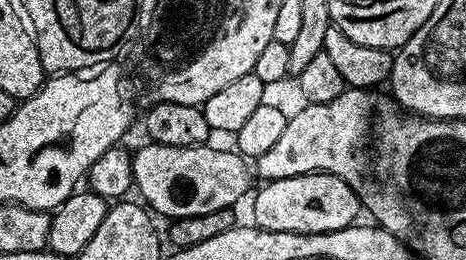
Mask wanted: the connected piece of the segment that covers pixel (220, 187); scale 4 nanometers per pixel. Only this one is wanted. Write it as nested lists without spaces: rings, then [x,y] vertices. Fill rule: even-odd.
[[[147,142],[145,146],[146,147],[140,148],[139,151],[135,150],[133,152],[134,160],[132,161],[132,173],[134,174],[134,187],[136,188],[136,191],[139,191],[139,193],[142,194],[142,196],[140,196],[141,202],[145,204],[155,216],[167,215],[167,220],[170,221],[183,219],[184,217],[200,217],[200,213],[216,213],[216,209],[231,209],[235,206],[234,203],[240,202],[246,194],[246,198],[251,194],[252,186],[250,187],[250,171],[252,175],[252,167],[243,156],[238,154],[237,150],[230,149],[230,151],[221,151],[220,148],[214,147],[215,145],[203,145],[201,147],[173,147],[172,145],[160,145],[159,143],[151,142]]]

